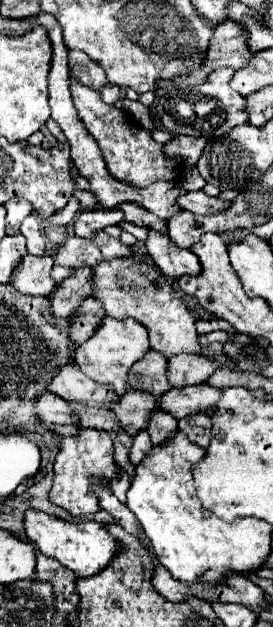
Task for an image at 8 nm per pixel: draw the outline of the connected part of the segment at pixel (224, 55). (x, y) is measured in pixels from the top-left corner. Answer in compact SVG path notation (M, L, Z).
M227 20L225 24L217 26L215 34L209 40L207 56L197 66L197 70L193 70L191 74L177 76L175 80L159 80L157 90L195 86L195 84L199 84L199 80L205 80L205 76L217 68L239 70L247 64L249 56L251 56L251 52L247 48L247 36L243 34L241 24Z

